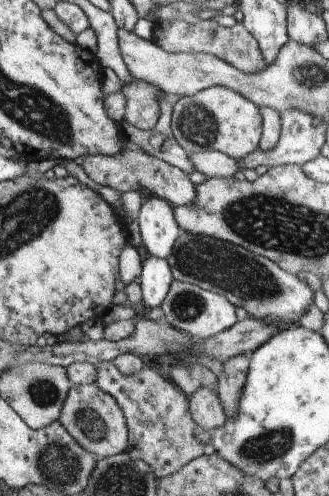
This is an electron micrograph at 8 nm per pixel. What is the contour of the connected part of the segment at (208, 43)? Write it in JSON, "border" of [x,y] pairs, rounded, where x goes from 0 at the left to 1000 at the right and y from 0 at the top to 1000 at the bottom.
{"border":[[[550,38],[517,42],[471,40],[462,46],[462,81],[511,107],[635,107],[723,137],[739,147],[766,147],[805,133],[775,75],[736,50],[672,52],[653,42],[596,42],[571,46]]]}

